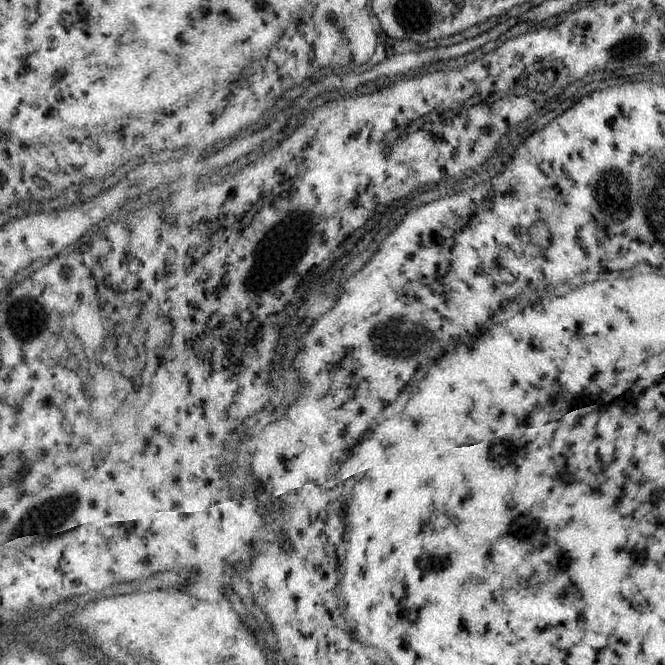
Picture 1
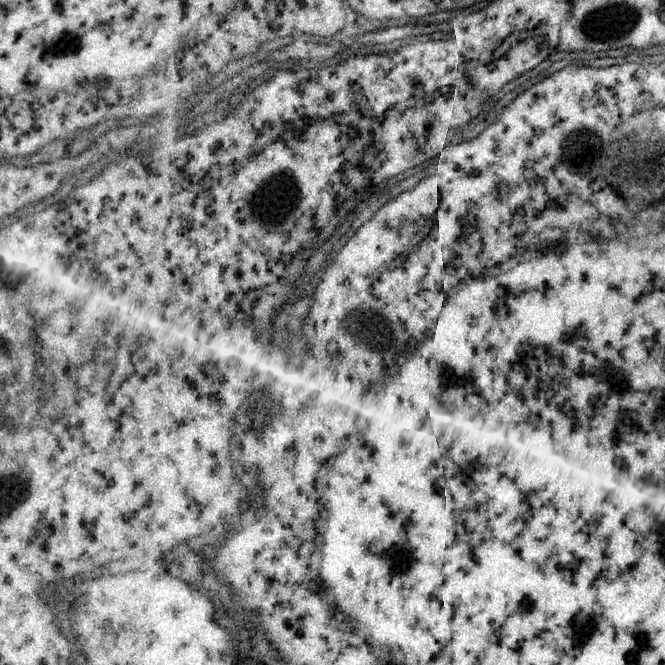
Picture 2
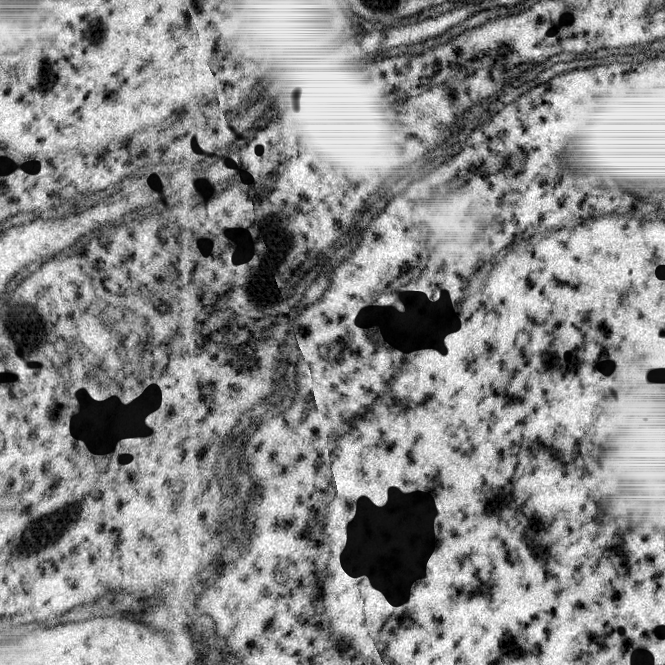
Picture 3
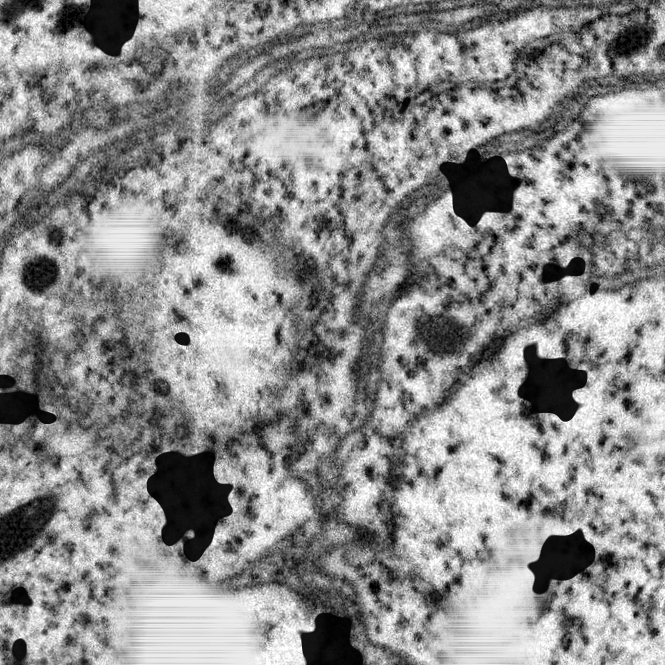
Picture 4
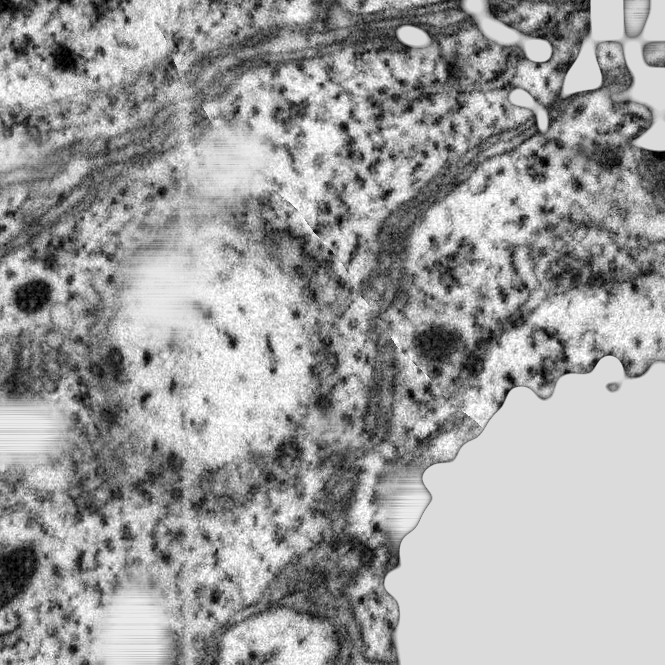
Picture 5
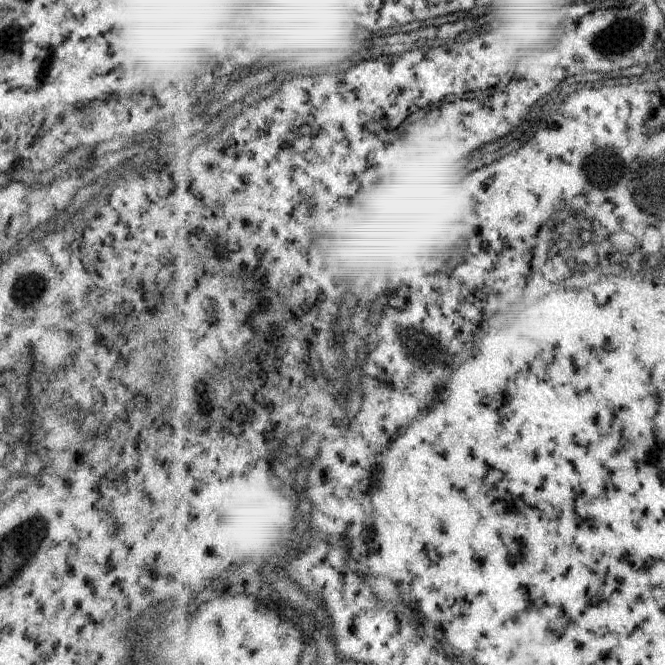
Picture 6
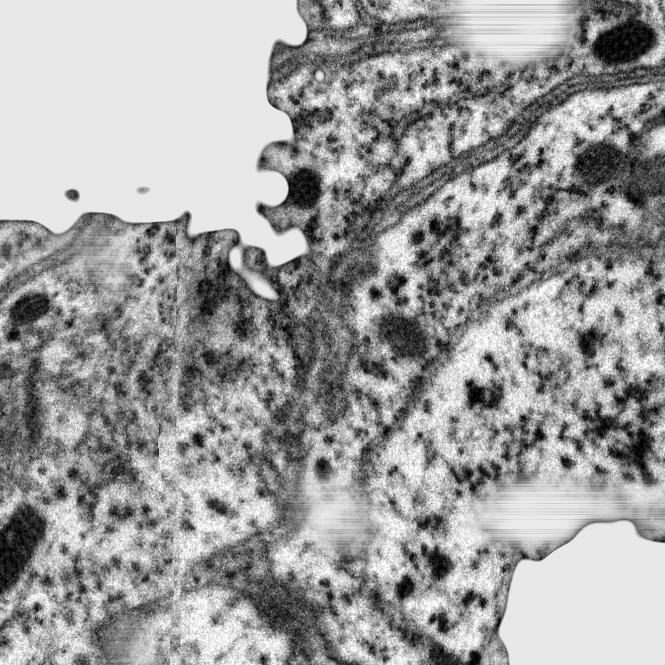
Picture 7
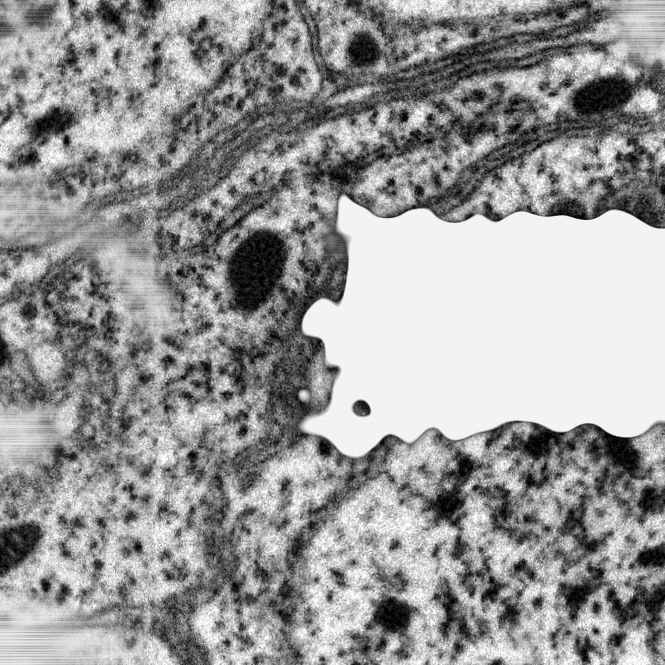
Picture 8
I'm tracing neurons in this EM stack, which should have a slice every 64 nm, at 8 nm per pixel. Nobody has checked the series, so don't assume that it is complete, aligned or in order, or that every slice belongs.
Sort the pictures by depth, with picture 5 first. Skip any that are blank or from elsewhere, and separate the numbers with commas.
5, 4, 6, 7, 2, 8, 1, 3

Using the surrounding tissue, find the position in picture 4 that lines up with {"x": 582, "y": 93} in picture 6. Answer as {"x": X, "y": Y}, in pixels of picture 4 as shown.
{"x": 597, "y": 94}

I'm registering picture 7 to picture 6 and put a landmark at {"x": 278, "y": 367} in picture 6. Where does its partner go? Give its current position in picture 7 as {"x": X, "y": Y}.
{"x": 276, "y": 357}

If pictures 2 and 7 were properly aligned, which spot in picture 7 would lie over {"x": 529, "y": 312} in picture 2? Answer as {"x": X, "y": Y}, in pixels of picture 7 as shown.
{"x": 545, "y": 323}

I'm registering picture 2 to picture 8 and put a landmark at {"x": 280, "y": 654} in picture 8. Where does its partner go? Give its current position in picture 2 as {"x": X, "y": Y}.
{"x": 298, "y": 588}

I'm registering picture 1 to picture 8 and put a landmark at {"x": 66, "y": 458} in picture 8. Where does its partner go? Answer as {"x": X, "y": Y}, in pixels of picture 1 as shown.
{"x": 103, "y": 426}

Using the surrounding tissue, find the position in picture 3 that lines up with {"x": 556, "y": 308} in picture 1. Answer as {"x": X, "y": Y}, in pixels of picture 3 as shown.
{"x": 526, "y": 267}

